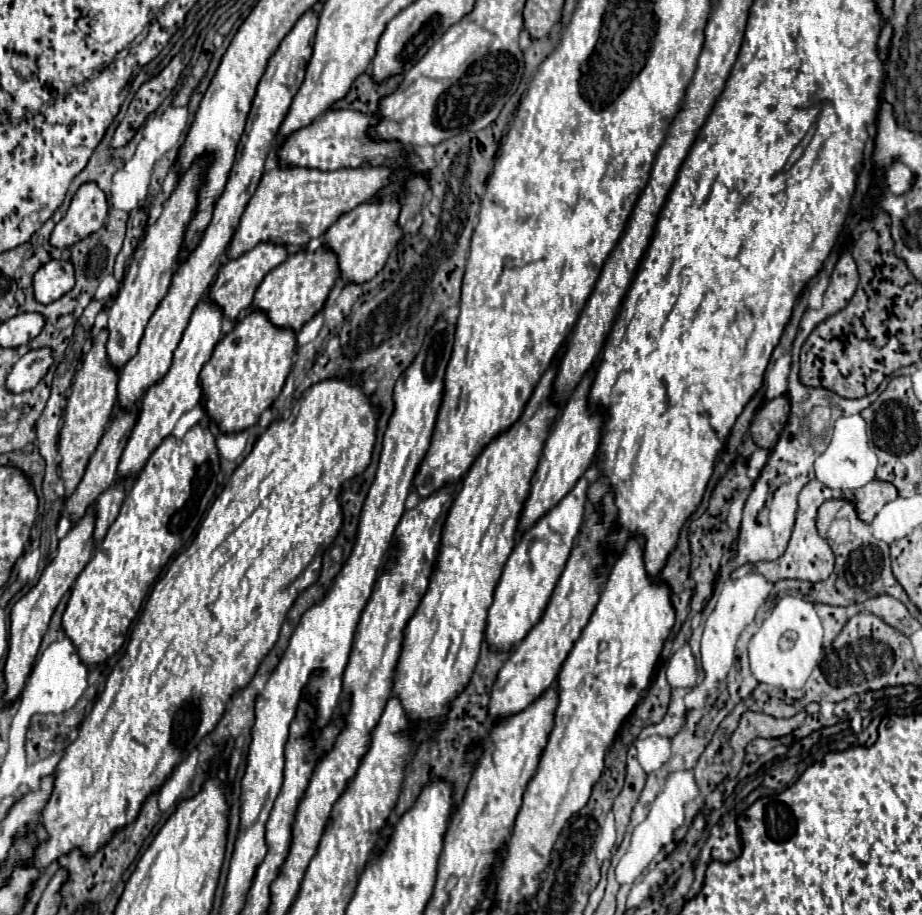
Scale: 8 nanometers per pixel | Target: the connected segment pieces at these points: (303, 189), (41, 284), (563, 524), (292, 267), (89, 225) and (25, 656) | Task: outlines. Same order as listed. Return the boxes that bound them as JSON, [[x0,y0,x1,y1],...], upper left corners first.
[[227,166,391,258],[33,260,73,304],[485,478,589,652],[253,246,341,332],[49,182,107,248],[1,508,95,706]]

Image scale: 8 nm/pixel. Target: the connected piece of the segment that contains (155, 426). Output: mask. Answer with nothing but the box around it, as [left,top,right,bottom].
[117,300,223,480]

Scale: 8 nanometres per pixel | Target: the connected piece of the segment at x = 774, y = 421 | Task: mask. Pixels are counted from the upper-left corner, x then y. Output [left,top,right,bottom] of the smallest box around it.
[751,394,789,450]

